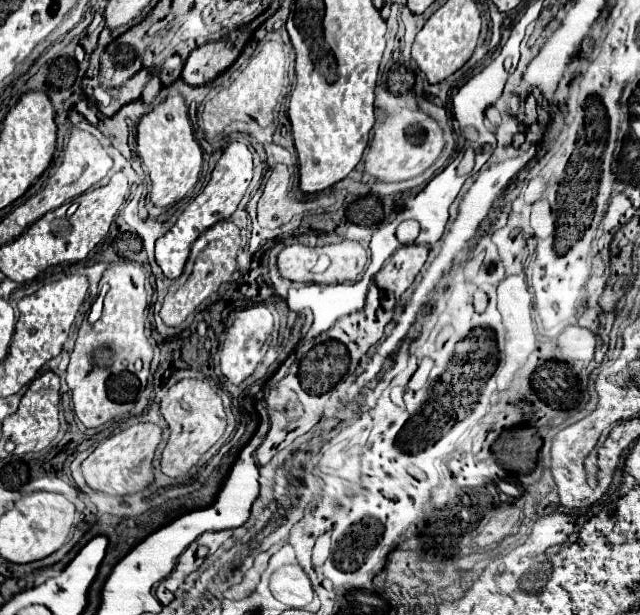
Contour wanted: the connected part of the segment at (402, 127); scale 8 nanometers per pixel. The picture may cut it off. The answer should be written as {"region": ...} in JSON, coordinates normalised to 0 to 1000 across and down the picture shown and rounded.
{"region":[[[628,177],[619,187],[603,190],[588,210],[575,236],[575,252],[569,259],[572,281],[591,294],[634,294],[663,281],[691,249],[694,223],[688,203],[663,180]]]}

